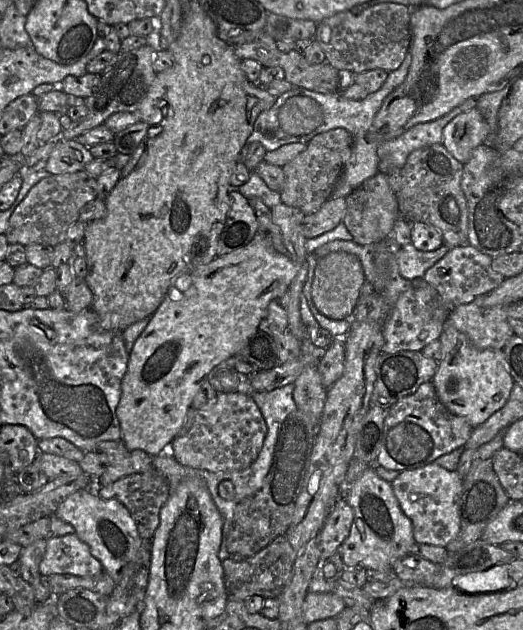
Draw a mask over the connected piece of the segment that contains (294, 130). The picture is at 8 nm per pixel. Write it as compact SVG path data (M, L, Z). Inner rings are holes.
M409 50L400 67L389 72L382 87L361 100L351 100L339 94L323 94L293 87L278 96L270 108L258 115L245 145L258 142L269 152L290 143L307 144L314 136L336 128L347 130L353 137L357 133L366 132L371 127L385 98L405 81L411 63L412 56Z

